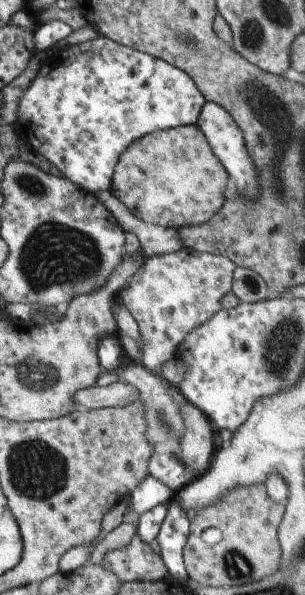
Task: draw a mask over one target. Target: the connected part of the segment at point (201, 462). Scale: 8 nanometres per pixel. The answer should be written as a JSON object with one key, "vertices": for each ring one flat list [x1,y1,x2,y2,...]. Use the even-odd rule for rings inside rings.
{"vertices":[[179,393,177,412,183,419,184,435,177,446,180,458,190,468,194,476,200,476,208,468,216,456,212,426,206,415,196,406,187,402]]}

